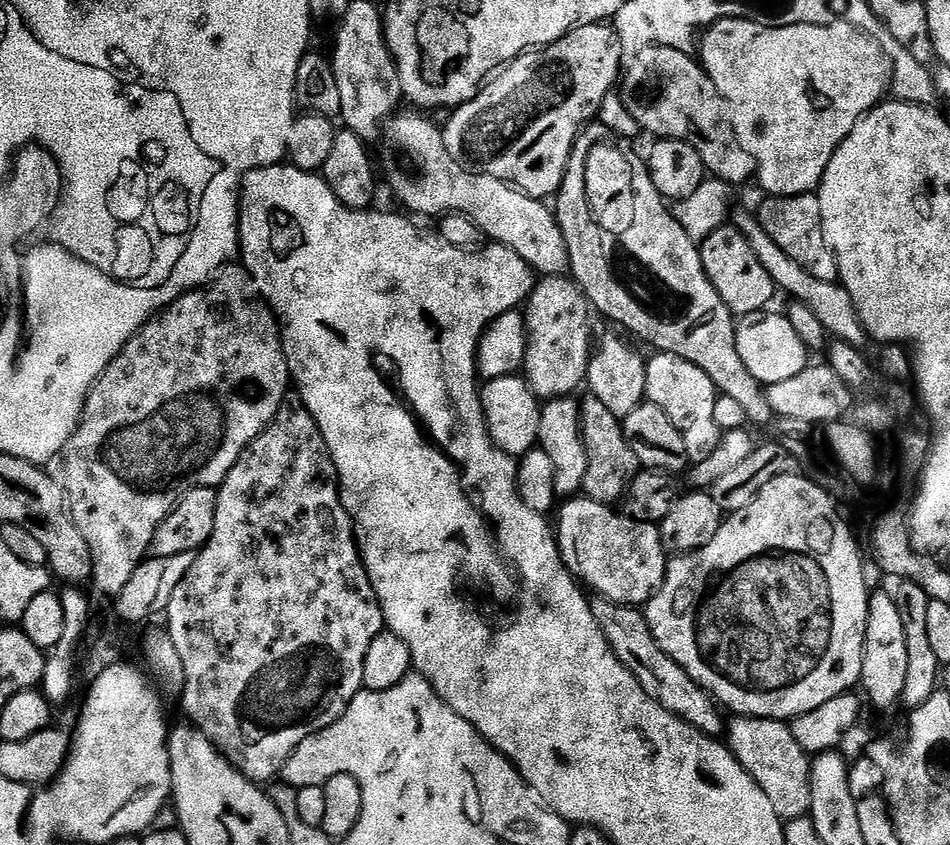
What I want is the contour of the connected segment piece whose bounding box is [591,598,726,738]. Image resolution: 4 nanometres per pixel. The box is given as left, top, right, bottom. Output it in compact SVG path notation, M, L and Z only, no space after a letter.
M603 598L593 599L591 606L594 618L602 634L606 634L606 642L610 642L618 662L622 662L622 666L626 666L626 670L638 678L642 690L646 690L646 694L654 698L658 706L670 710L670 714L682 718L702 734L713 738L725 735L725 713L700 685L692 681L690 674L686 674L686 670L682 670L682 666L678 666L678 662L674 662L674 658L670 658L670 654L666 654L658 642L654 642L654 634L650 634L650 626L639 607L615 604L613 600Z

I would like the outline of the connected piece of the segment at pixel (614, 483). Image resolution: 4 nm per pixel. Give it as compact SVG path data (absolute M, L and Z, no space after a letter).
M588 394L585 397L580 400L580 429L584 432L588 469L582 492L589 500L612 506L617 503L615 500L625 499L634 479L632 471L638 468L636 456L628 445L621 417L610 414L610 410L606 410L606 406L596 396Z

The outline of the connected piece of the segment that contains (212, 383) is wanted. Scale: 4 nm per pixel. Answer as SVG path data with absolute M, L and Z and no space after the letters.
M242 266L225 267L207 286L179 296L169 308L153 316L134 338L130 338L128 345L112 359L108 369L102 373L92 391L88 393L84 415L76 428L76 433L46 464L48 476L54 478L54 482L64 491L64 503L68 505L68 512L86 542L88 555L92 558L90 580L91 583L96 583L98 591L105 592L106 595L112 596L111 598L119 597L126 582L130 582L134 570L139 564L143 564L149 555L152 540L156 537L160 523L171 514L180 497L186 495L192 488L216 488L221 484L226 474L238 462L240 455L248 449L249 444L268 429L289 395L288 388L290 392L288 359L284 357L282 329L276 319L276 313L258 290L252 275Z

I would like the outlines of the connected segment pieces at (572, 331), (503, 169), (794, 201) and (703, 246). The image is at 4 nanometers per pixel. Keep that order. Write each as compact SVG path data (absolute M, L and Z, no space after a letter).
M571 275L543 277L532 289L524 312L528 349L522 376L532 387L532 393L541 401L572 396L575 388L587 381L588 363L592 361L594 351L588 312L590 313L589 302Z
M604 22L582 24L547 48L524 53L495 78L489 79L473 100L460 105L449 115L452 117L443 133L450 158L481 176L505 180L524 195L533 196L536 200L555 197L568 169L568 161L572 159L576 137L599 113L602 102L617 87L625 63L624 56L626 50L620 35L616 33L615 27Z
M809 194L807 196L768 196L760 204L758 211L760 224L798 262L798 266L805 268L814 278L823 280L839 281L840 271L835 254L829 248L826 238L822 234L822 206L819 195Z
M725 226L714 230L705 240L699 241L702 266L722 302L732 311L733 317L741 318L755 312L763 312L775 296L778 289L774 278L766 274L766 266L758 260L758 254L754 254L750 242L739 232L735 226Z

